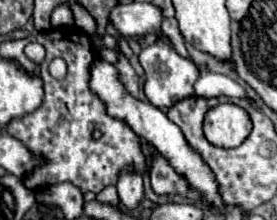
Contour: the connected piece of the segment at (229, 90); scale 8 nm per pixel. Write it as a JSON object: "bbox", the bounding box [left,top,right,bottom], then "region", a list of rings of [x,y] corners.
{"bbox":[196,72,256,108],"region":[[[204,72],[200,76],[200,80],[196,82],[196,94],[198,96],[204,96],[204,98],[216,98],[216,96],[226,96],[226,98],[244,98],[248,100],[254,108],[256,102],[246,94],[246,90],[232,78],[224,76],[224,74],[210,74],[210,72]]]}

